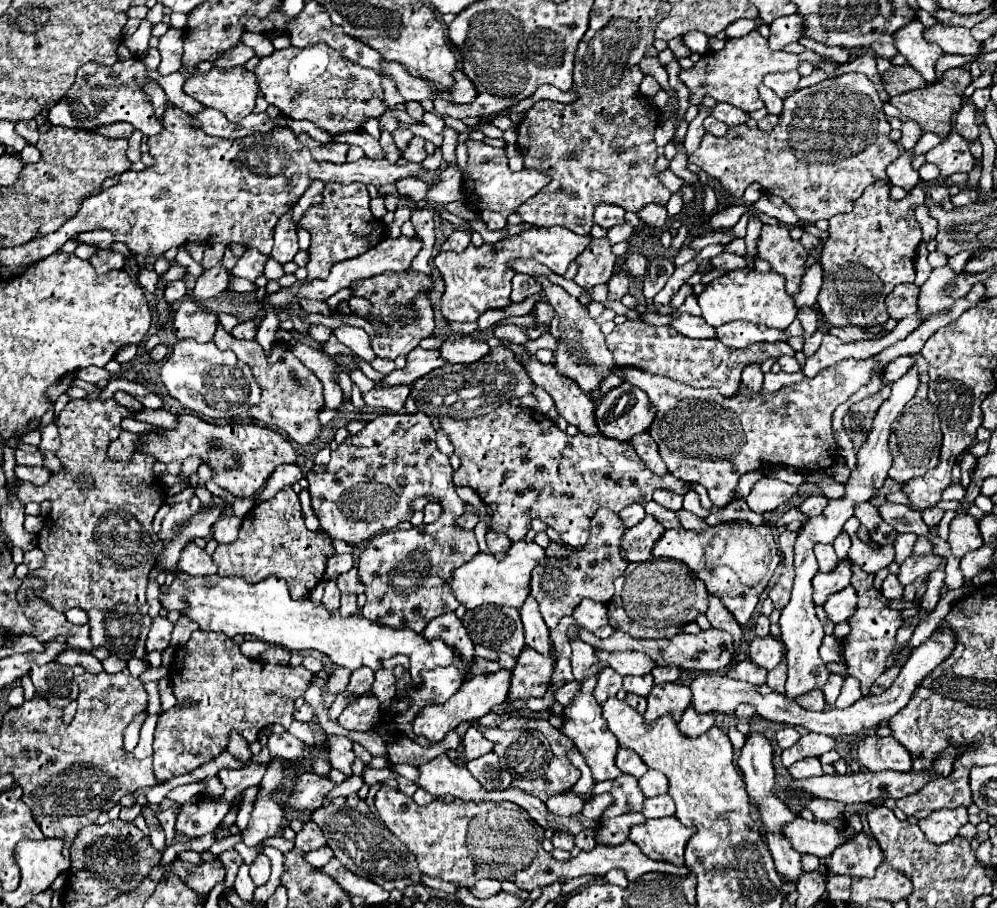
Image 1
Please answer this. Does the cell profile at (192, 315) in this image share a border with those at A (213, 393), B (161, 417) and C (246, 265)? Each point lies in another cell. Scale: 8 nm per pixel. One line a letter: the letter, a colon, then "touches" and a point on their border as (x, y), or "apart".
A: touches (197, 341)
B: apart
C: apart

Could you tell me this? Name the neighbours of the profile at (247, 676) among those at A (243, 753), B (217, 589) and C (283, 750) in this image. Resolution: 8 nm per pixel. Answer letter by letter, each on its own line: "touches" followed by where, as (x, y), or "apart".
A: touches (239, 734)
B: touches (216, 631)
C: touches (296, 736)

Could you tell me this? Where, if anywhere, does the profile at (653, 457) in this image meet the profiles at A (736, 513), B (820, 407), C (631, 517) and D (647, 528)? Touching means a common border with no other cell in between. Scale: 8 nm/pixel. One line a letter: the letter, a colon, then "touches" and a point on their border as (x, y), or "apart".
A: apart
B: touches (658, 451)
C: apart
D: apart

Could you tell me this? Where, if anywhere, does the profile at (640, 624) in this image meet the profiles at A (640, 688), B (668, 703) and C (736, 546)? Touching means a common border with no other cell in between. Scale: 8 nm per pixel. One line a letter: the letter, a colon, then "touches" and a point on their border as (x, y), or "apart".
A: apart
B: apart
C: touches (689, 568)

